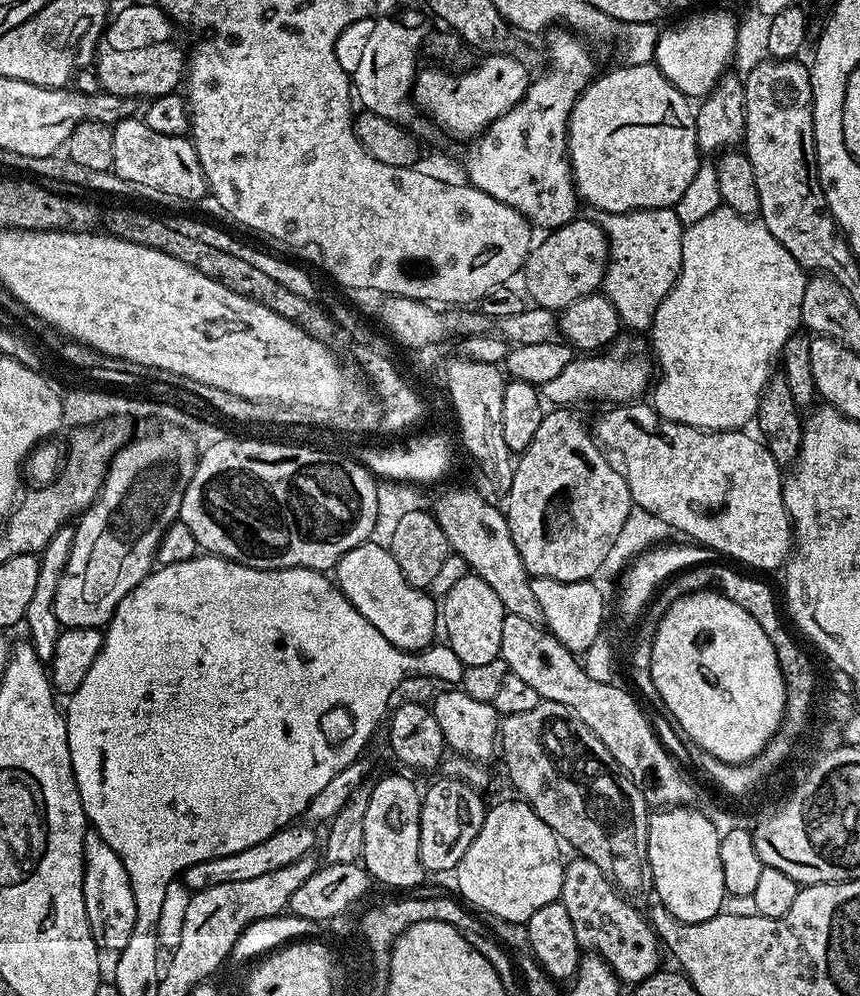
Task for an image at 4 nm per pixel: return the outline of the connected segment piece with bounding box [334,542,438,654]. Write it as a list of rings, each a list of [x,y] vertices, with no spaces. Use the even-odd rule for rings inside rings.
[[[373,542],[354,546],[354,550],[342,554],[342,558],[337,562],[334,569],[334,583],[342,590],[342,594],[346,594],[346,598],[354,606],[354,610],[358,610],[358,614],[365,616],[380,631],[382,638],[386,638],[394,647],[399,648],[401,653],[415,654],[425,651],[437,639],[437,601],[425,589],[415,588],[408,584],[389,547]]]

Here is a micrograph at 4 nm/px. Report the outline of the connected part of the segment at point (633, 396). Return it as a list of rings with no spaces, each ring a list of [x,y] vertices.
[[[636,334],[629,336],[629,340],[624,340],[625,338],[613,340],[610,347],[607,350],[601,351],[599,354],[592,354],[587,358],[572,359],[570,366],[566,366],[566,370],[562,370],[562,374],[557,374],[551,382],[546,382],[542,385],[543,399],[552,406],[576,406],[579,400],[609,400],[607,403],[612,406],[639,401],[641,397],[643,397],[640,395],[642,395],[643,392],[645,395],[653,383],[654,364],[653,361],[649,359],[650,352],[646,347],[645,341],[643,344],[643,342],[639,340],[641,337]]]

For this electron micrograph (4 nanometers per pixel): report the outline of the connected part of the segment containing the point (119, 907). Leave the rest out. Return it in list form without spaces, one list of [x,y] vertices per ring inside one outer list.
[[[89,830],[84,839],[84,897],[86,898],[86,918],[90,918],[90,926],[94,934],[94,942],[105,953],[118,954],[130,942],[130,934],[134,934],[136,921],[136,903],[134,890],[130,886],[130,878],[126,878],[126,866],[122,866],[122,858],[106,846],[106,842],[94,830]]]

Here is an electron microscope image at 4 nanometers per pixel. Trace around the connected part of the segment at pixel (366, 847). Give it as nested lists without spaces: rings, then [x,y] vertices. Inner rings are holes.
[[[402,774],[382,777],[369,789],[365,815],[362,866],[369,877],[390,887],[414,890],[426,879],[420,864],[420,810],[422,794],[413,780]]]

